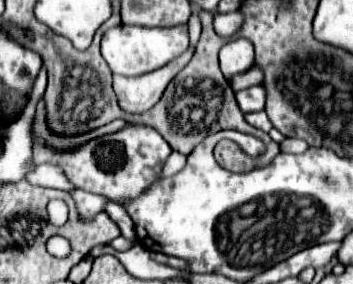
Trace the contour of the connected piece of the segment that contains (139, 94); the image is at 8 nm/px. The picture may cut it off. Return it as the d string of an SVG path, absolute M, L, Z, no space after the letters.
M188 48L182 56L178 56L176 60L168 62L164 68L158 68L154 72L142 74L142 76L114 76L114 92L118 98L120 108L124 108L126 112L146 112L150 110L162 96L162 92L166 90L166 86L170 84L170 80L190 62L194 54L194 48Z

